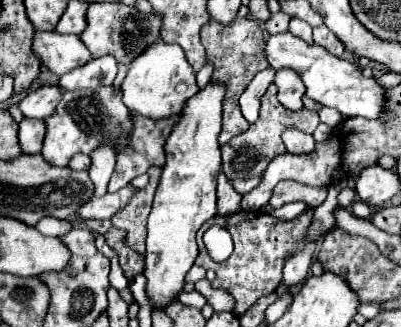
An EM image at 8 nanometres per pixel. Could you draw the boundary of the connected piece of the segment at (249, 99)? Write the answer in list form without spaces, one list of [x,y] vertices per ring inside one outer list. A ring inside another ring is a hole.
[[[267,68],[267,70],[261,70],[253,80],[251,84],[247,86],[247,90],[241,94],[239,98],[239,104],[241,104],[241,114],[245,116],[245,120],[249,124],[253,124],[257,120],[257,114],[259,114],[259,100],[261,96],[265,94],[265,90],[273,84],[273,68]]]

